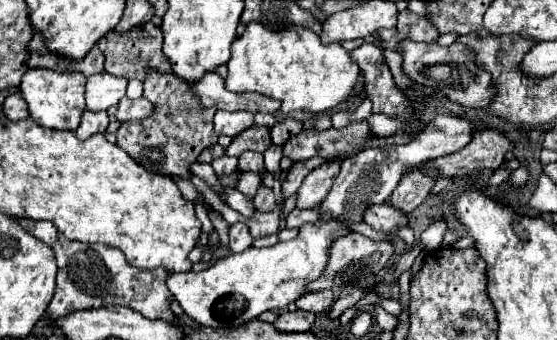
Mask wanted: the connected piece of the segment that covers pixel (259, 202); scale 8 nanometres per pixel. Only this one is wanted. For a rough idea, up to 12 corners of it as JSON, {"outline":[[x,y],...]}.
{"outline":[[259,186],[253,204],[259,212],[273,210],[273,190]]}

